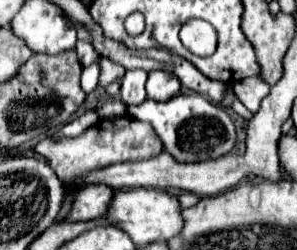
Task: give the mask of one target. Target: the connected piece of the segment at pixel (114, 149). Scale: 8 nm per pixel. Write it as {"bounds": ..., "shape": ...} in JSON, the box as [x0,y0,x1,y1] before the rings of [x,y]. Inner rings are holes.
{"bounds":[35,117,163,181],"shape":[[[121,117],[115,121],[101,121],[93,127],[89,127],[85,133],[81,133],[75,139],[61,139],[53,143],[49,137],[39,141],[35,145],[35,151],[41,153],[51,169],[57,173],[59,179],[67,181],[73,179],[81,173],[87,173],[91,169],[103,167],[103,165],[113,165],[113,163],[123,163],[123,161],[141,161],[159,155],[163,149],[163,143],[155,135],[153,127],[149,123],[143,123],[135,117]]]}

